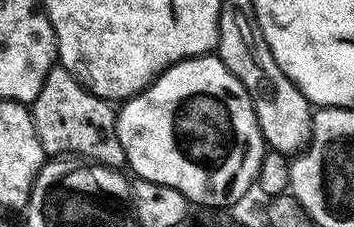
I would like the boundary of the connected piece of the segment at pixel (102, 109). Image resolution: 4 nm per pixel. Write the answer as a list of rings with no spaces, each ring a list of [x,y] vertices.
[[[55,67],[48,71],[48,79],[44,79],[40,95],[36,95],[36,99],[32,102],[32,112],[36,135],[46,154],[73,155],[95,165],[111,167],[126,165],[124,147],[120,147],[118,138],[115,106],[91,93],[68,70]]]

